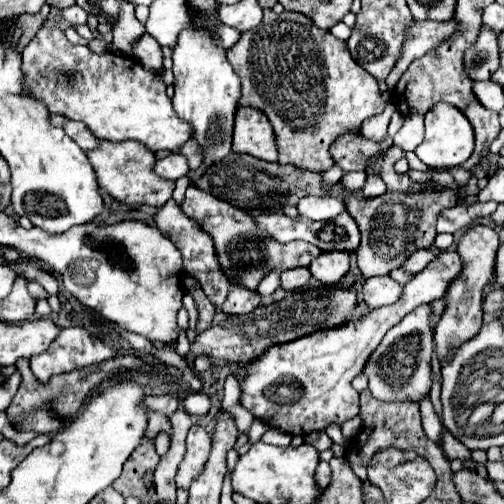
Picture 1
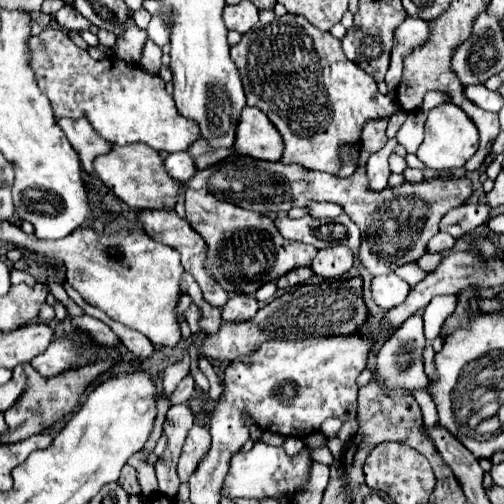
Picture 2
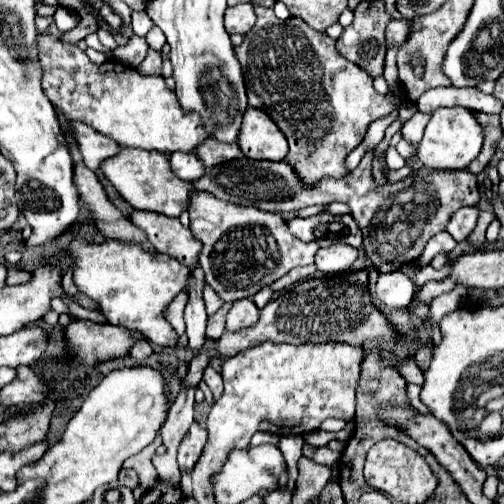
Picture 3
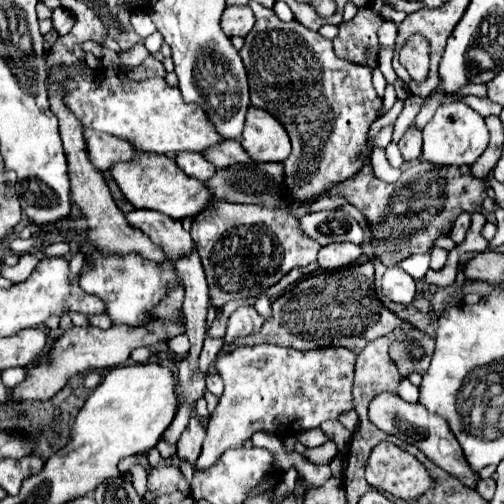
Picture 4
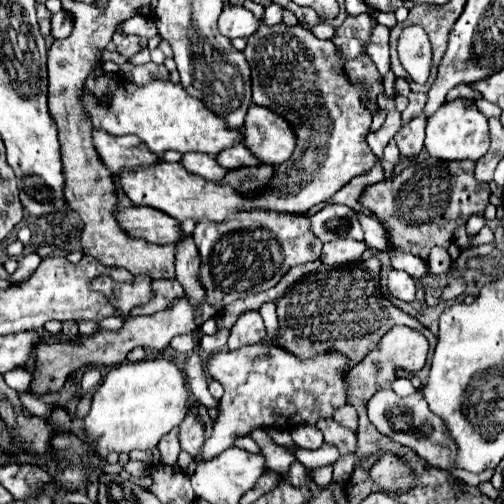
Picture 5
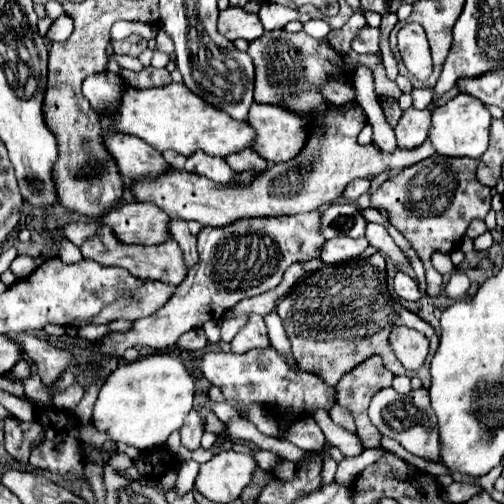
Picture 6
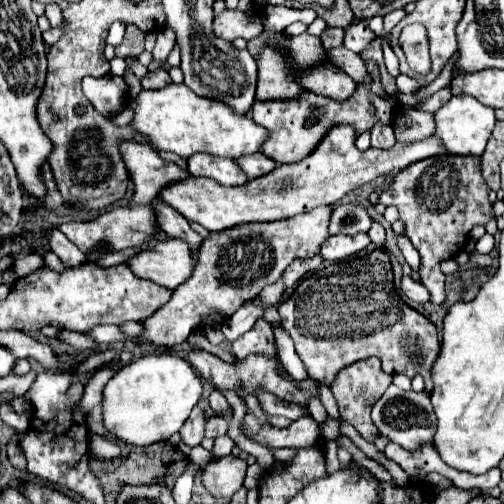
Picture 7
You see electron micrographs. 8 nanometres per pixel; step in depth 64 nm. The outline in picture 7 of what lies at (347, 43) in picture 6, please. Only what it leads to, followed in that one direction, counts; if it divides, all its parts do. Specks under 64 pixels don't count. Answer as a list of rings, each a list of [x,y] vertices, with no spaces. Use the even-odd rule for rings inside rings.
[[[326,28],[324,34],[320,36],[322,44],[326,50],[332,50],[332,48],[342,48],[344,46],[344,28]]]

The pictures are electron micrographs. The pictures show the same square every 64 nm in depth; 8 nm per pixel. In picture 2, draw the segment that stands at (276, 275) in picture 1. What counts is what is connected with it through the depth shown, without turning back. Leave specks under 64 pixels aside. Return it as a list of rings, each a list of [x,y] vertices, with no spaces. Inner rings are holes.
[[[270,280],[270,282],[266,282],[266,284],[262,284],[256,292],[254,292],[254,296],[258,298],[258,302],[268,302],[272,296],[274,296],[274,292],[276,292],[278,288],[276,288],[276,282],[274,280]]]

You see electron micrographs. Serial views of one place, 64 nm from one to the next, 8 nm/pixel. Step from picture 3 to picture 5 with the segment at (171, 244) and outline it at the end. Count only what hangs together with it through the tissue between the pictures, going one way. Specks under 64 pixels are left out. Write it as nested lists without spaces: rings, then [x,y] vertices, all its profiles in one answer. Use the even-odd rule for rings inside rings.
[[[148,206],[122,208],[116,212],[116,218],[120,226],[124,228],[124,232],[128,232],[130,236],[144,238],[152,244],[162,244],[162,246],[174,244],[176,246],[184,238],[180,224],[172,220],[172,216],[156,208],[148,208]]]

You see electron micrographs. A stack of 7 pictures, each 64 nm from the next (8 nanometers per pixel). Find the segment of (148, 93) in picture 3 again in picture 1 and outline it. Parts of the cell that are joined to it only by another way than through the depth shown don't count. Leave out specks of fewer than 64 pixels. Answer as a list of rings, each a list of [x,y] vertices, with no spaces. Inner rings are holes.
[[[42,26],[38,30],[38,34],[24,48],[22,68],[24,68],[26,96],[40,100],[44,106],[48,106],[50,114],[60,114],[70,120],[84,122],[98,140],[112,140],[112,142],[136,140],[148,146],[152,152],[156,152],[156,150],[178,150],[192,136],[192,126],[176,116],[172,100],[166,94],[166,84],[162,82],[160,74],[140,66],[140,62],[130,56],[126,56],[124,60],[120,52],[94,54],[88,46],[70,44],[60,28]]]

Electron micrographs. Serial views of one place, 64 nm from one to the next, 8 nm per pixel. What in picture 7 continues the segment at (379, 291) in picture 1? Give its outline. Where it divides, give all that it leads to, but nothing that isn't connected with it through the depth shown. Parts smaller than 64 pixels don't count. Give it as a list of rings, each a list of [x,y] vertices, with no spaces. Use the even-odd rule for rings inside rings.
[[[404,276],[404,278],[400,280],[398,292],[400,292],[402,296],[406,296],[408,300],[418,302],[418,304],[424,304],[424,302],[430,300],[430,294],[428,294],[428,290],[422,286],[422,282],[418,282],[418,280],[410,278],[410,276]]]

